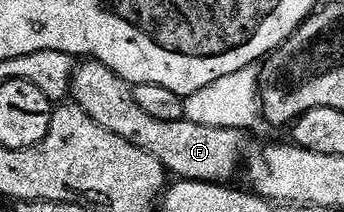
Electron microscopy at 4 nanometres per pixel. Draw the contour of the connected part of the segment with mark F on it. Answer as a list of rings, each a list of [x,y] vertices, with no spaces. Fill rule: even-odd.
[[[94,60],[80,61],[72,69],[70,79],[69,98],[74,105],[80,106],[88,116],[97,120],[101,128],[109,128],[113,136],[121,136],[121,140],[129,140],[129,144],[141,148],[141,152],[149,152],[149,156],[153,156],[153,160],[157,160],[168,175],[176,179],[223,184],[239,162],[244,137],[240,131],[209,128],[205,124],[193,124],[186,120],[153,120],[153,116],[137,108],[137,100],[133,100],[127,81],[105,64]]]

